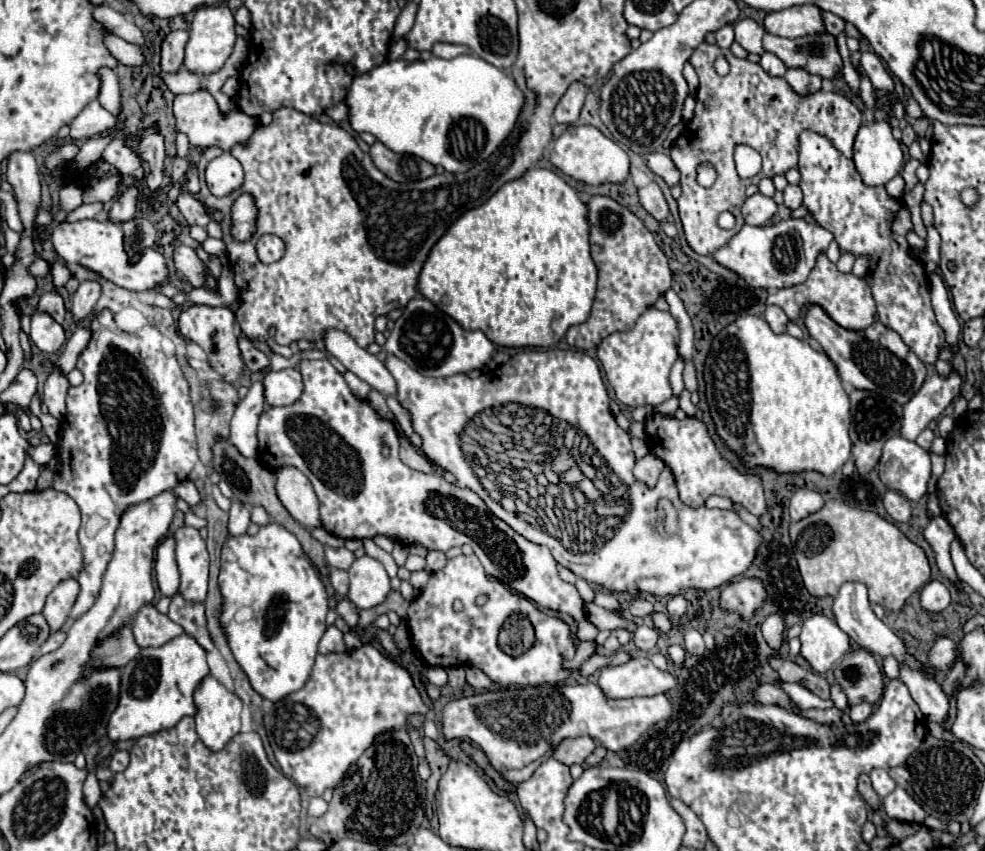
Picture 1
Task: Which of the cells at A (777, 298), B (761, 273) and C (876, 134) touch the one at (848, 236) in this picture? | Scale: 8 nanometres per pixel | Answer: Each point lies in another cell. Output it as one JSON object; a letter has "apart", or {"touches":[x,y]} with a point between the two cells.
{"A":{"touches":[872,296]},"B":{"touches":[823,227]},"C":{"touches":[861,178]}}

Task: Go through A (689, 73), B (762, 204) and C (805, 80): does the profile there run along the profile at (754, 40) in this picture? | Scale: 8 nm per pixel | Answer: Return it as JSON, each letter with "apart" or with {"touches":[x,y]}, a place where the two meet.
{"A":"apart","B":"apart","C":"apart"}

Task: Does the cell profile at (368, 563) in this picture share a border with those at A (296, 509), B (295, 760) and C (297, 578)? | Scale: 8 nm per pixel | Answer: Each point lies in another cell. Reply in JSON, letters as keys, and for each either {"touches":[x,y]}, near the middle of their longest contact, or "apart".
{"A":"apart","B":"apart","C":"apart"}

